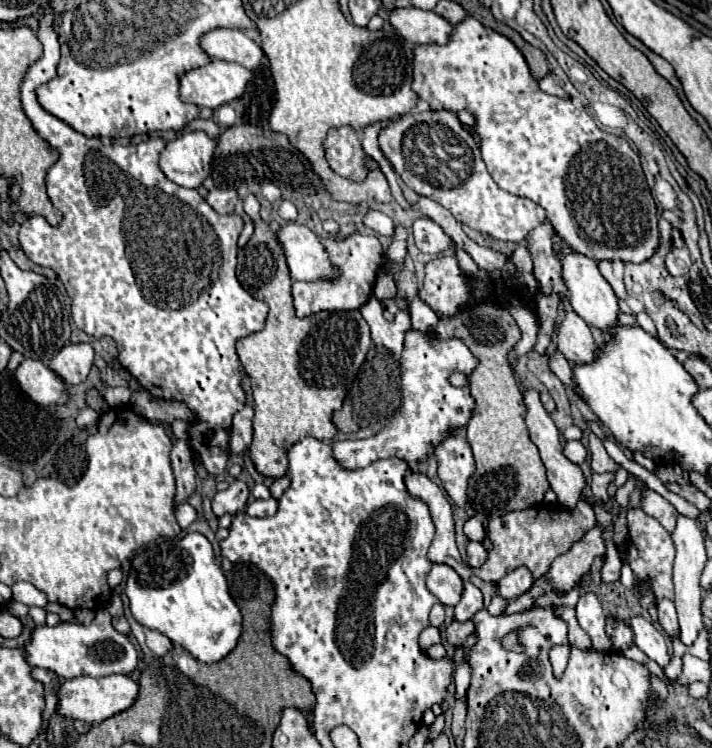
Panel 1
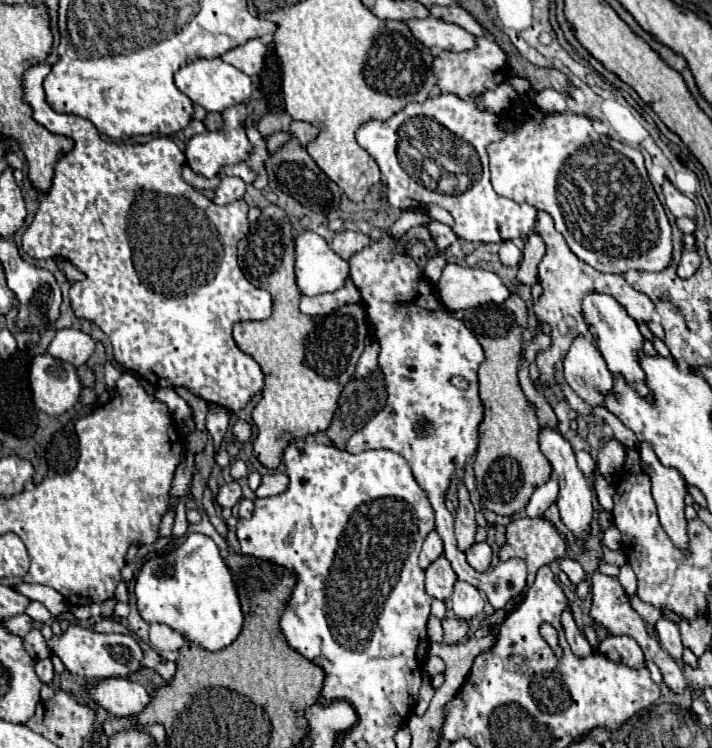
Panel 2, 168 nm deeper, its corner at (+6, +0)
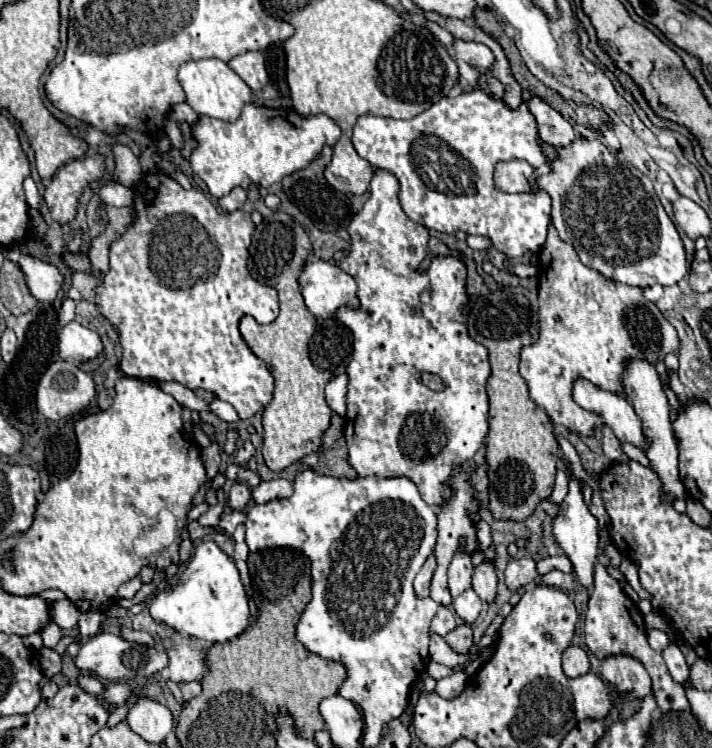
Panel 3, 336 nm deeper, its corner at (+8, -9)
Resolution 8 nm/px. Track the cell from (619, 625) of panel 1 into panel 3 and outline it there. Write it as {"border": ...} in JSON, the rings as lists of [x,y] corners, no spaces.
{"border":[[[631,655],[605,657],[601,665],[601,675],[607,683],[615,685],[617,691],[643,699],[651,693],[651,677],[643,669],[641,661],[635,661]]]}

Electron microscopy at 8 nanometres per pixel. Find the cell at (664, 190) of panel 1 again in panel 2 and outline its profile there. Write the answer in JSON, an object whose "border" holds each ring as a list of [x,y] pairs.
{"border":[[[671,182],[663,184],[663,194],[665,194],[665,204],[667,208],[677,216],[677,218],[695,218],[695,204],[691,198],[681,194]]]}

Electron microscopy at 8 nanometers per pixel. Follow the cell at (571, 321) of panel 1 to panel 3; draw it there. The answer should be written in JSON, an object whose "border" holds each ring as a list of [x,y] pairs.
{"border":[[[577,377],[573,381],[573,401],[583,409],[597,413],[619,441],[633,443],[641,449],[645,447],[641,421],[625,397],[599,389],[585,377]]]}

